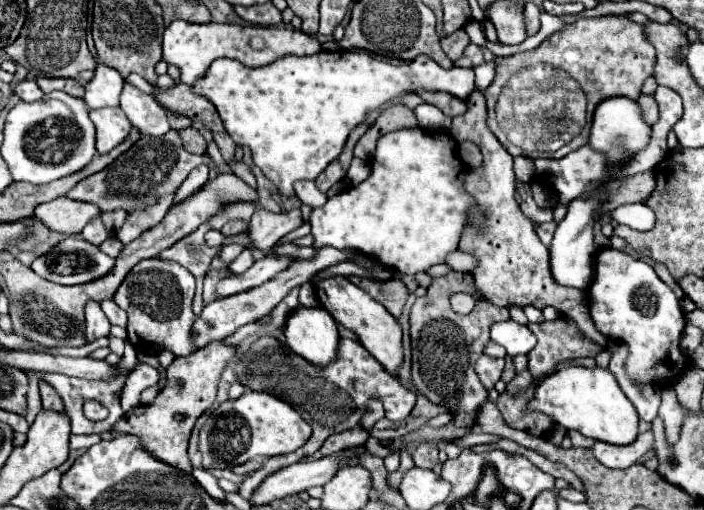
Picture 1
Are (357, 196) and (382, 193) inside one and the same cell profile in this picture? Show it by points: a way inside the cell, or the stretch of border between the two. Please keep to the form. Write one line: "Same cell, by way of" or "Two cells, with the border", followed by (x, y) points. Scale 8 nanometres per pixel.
Same cell, by way of (369, 196)

